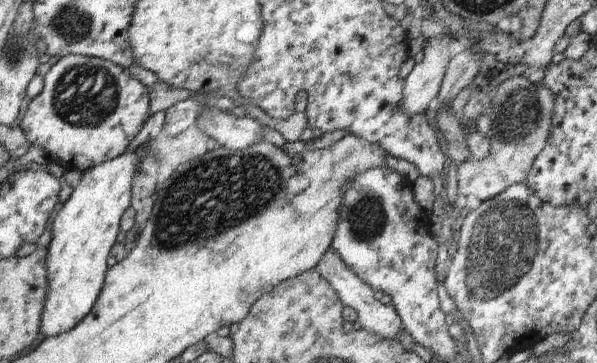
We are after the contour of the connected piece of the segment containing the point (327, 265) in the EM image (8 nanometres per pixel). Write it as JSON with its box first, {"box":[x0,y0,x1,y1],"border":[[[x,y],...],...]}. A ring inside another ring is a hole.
{"box":[317,248,404,339],"border":[[[330,248],[317,265],[317,272],[328,282],[328,285],[338,294],[340,301],[353,308],[358,313],[358,321],[362,329],[376,334],[384,339],[397,339],[404,329],[396,310],[392,305],[384,305],[374,298],[375,292],[367,286],[351,269],[339,258],[338,254]]]}

